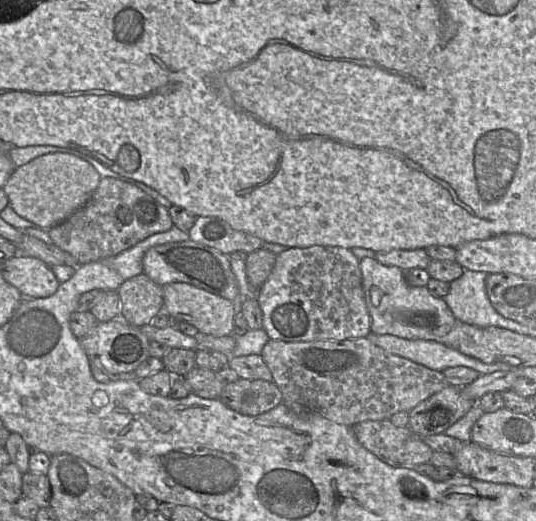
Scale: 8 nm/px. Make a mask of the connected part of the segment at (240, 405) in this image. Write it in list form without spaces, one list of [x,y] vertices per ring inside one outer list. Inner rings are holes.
[[[239,378],[225,384],[218,399],[238,413],[257,416],[280,405],[283,395],[273,381]]]

